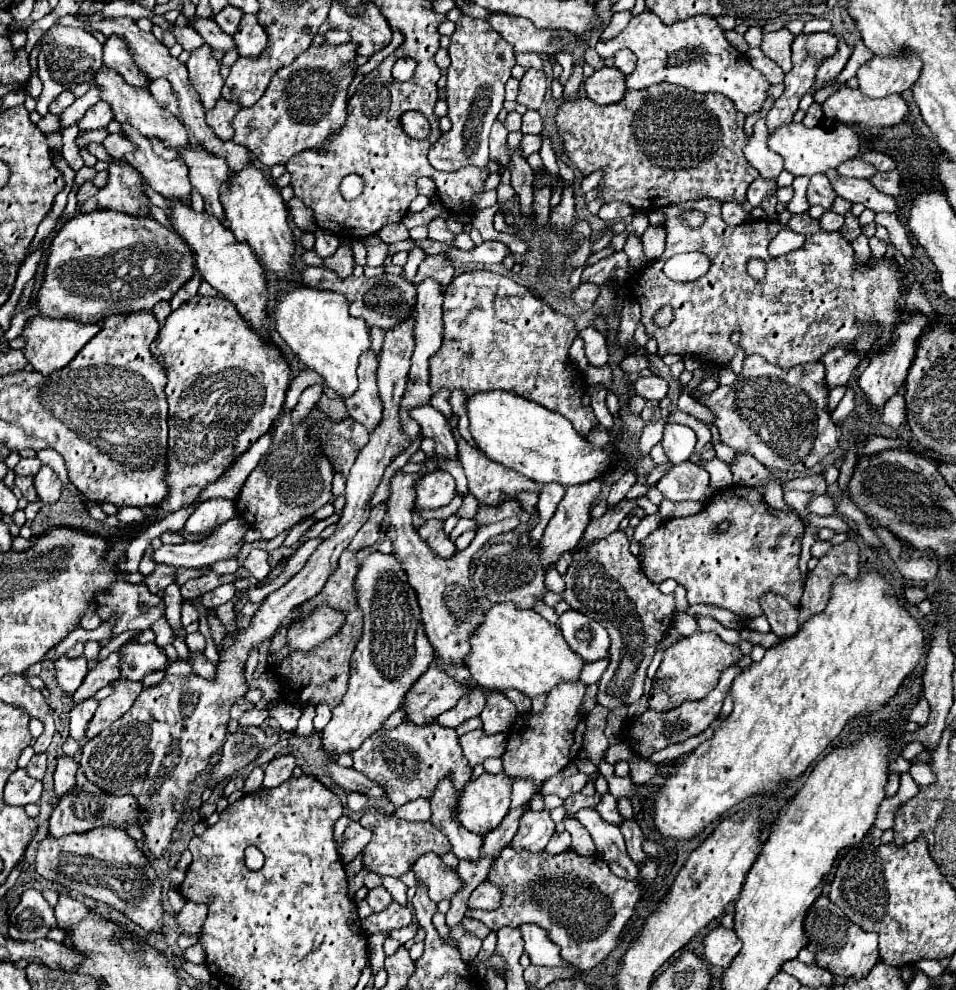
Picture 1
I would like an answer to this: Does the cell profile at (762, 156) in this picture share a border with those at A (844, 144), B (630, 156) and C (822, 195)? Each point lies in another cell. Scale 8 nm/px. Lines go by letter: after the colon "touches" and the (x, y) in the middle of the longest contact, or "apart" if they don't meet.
A: touches (774, 152)
B: touches (748, 160)
C: apart

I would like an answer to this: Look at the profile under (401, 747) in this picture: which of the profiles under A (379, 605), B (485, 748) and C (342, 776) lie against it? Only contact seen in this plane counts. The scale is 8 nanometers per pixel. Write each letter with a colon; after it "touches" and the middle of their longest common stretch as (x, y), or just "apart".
A: touches (364, 740)
B: touches (463, 753)
C: touches (370, 780)

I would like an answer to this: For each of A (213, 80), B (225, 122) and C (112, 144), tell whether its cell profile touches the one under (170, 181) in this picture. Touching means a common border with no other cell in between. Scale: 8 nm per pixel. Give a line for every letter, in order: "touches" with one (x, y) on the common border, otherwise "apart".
A: apart
B: apart
C: touches (131, 142)

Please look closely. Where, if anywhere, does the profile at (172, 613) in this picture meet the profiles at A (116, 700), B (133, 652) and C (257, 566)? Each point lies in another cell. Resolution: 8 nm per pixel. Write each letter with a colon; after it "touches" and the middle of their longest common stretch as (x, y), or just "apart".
A: apart
B: apart
C: apart

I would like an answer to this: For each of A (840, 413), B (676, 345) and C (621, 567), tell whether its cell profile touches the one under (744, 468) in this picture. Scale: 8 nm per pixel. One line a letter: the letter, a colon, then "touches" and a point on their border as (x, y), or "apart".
A: apart
B: apart
C: apart

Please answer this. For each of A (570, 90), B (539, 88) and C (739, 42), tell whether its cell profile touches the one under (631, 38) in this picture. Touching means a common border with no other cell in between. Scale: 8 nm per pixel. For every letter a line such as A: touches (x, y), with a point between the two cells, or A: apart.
A: apart
B: apart
C: touches (731, 44)

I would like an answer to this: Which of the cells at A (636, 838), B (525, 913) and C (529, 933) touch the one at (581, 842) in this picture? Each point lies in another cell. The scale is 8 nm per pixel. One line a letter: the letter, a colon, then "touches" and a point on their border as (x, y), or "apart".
A: apart
B: touches (582, 854)
C: apart

